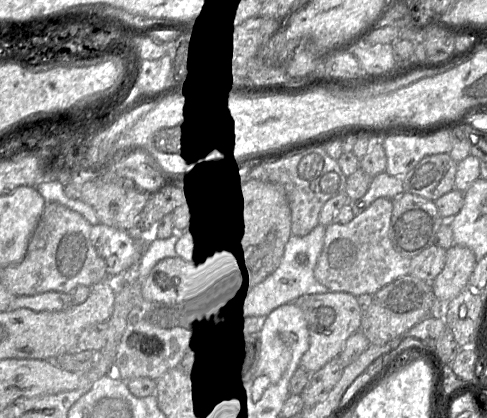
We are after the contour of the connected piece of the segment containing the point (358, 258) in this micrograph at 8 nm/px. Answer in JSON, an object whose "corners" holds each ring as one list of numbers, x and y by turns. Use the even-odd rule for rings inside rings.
{"corners":[[378,198,347,224,326,226,324,243,314,269,318,282,332,292,347,292,354,296,375,294,401,276,409,274,411,258,399,254,389,238,393,204,388,198]]}

